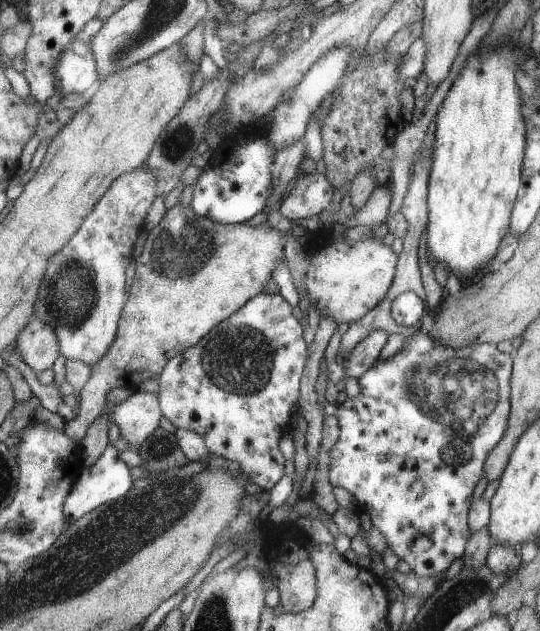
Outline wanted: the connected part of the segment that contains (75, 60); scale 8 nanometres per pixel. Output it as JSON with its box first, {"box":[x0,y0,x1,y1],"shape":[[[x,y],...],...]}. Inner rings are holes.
{"box":[54,17,104,93],"shape":[[[95,17],[61,55],[54,68],[59,92],[82,93],[97,84],[99,73],[91,43],[104,24],[104,20]]]}

